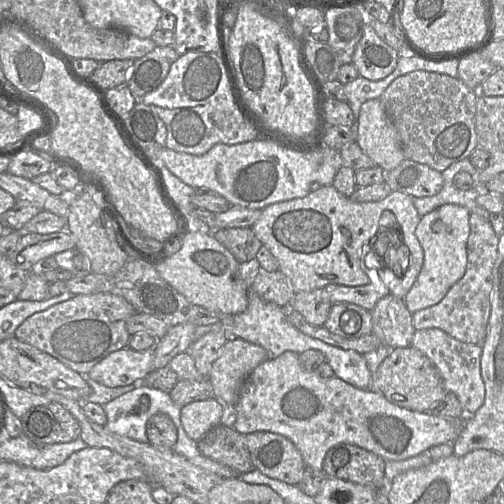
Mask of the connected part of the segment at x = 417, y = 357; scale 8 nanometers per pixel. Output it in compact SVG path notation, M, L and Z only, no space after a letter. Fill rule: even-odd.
M413 346L391 349L376 373L372 375L370 388L382 394L388 401L418 412L434 409L447 393L434 364Z

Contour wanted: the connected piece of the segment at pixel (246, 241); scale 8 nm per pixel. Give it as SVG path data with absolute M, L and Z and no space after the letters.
M251 227L215 229L210 232L239 263L254 260L262 246Z

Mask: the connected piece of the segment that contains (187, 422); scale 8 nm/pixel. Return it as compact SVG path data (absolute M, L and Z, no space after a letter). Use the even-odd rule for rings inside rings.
M215 399L191 402L180 408L180 420L186 434L194 441L220 424L223 404Z

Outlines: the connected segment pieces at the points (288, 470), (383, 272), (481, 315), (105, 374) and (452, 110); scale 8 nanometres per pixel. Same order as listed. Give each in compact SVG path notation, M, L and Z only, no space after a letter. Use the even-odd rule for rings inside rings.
M264 431L246 434L244 440L254 469L287 484L299 484L306 466L292 441Z
M382 264L379 271L368 270L368 272L365 272L369 278L369 283L366 285L344 286L330 284L324 289L333 304L352 303L371 312L379 300L390 294L389 277L390 280L395 278L391 272L391 268L387 268Z
M470 213L469 224L465 274L438 304L413 313L413 325L416 330L438 328L459 341L482 346L491 313L493 267L498 256L499 236L490 222L478 214Z
M128 347L110 353L87 374L108 387L139 384L153 370L153 347L134 351Z
M423 70L412 71L392 81L379 99L398 132L405 159L443 172L451 164L469 158L477 147L475 131L477 91L470 89L459 78Z

